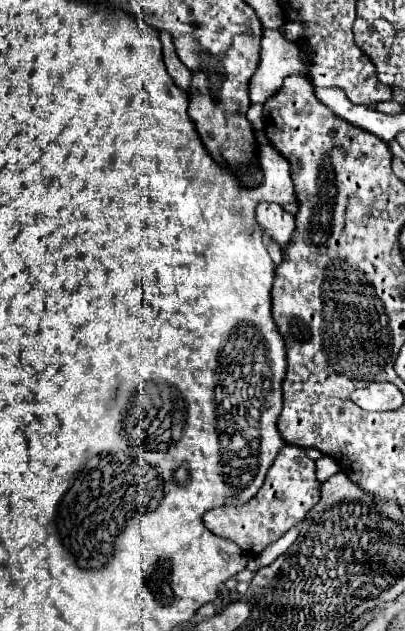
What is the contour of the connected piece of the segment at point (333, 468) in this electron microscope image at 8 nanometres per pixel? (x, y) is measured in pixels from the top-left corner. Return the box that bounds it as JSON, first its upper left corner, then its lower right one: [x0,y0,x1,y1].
[315,456,339,482]

